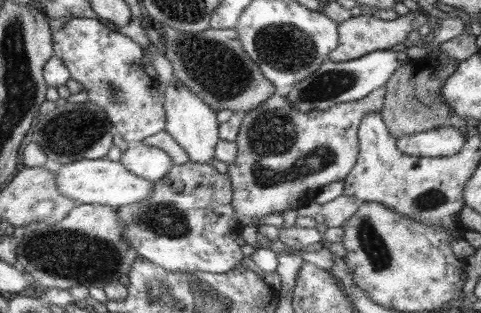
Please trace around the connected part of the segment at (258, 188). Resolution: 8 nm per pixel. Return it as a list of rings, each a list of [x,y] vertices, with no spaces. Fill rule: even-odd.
[[[379,87],[364,99],[339,103],[327,110],[295,110],[283,95],[273,95],[265,104],[255,110],[247,111],[242,118],[242,125],[236,138],[238,155],[234,163],[228,165],[227,173],[233,184],[233,205],[239,213],[239,220],[244,227],[258,227],[263,217],[297,209],[311,201],[321,187],[341,181],[356,166],[361,144],[358,139],[359,126],[366,115],[380,113],[385,106],[385,89]]]

